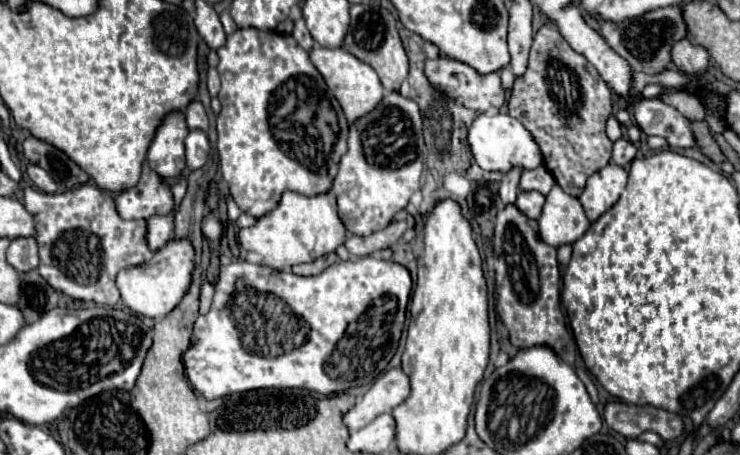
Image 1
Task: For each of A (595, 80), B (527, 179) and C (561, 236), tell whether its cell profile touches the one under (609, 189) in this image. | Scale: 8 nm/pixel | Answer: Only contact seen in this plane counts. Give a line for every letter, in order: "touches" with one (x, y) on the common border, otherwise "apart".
A: touches (590, 175)
B: apart
C: touches (584, 210)

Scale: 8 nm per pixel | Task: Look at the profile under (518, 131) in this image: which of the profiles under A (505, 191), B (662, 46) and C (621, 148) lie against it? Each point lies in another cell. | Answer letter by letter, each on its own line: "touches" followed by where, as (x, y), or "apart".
A: touches (512, 167)
B: apart
C: apart

